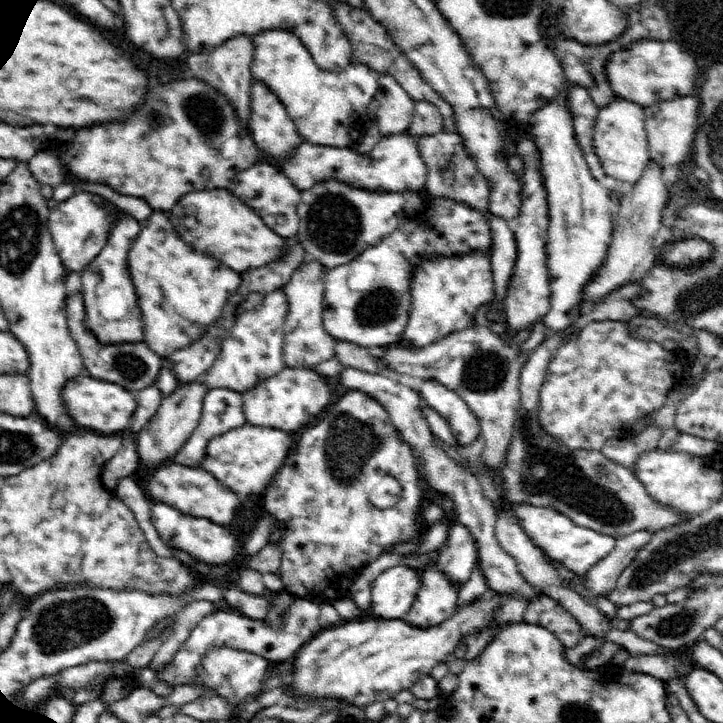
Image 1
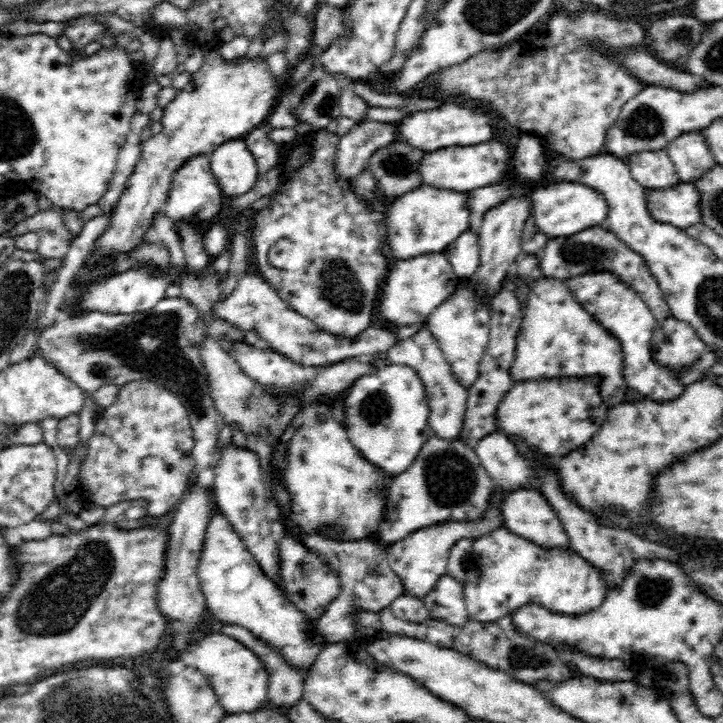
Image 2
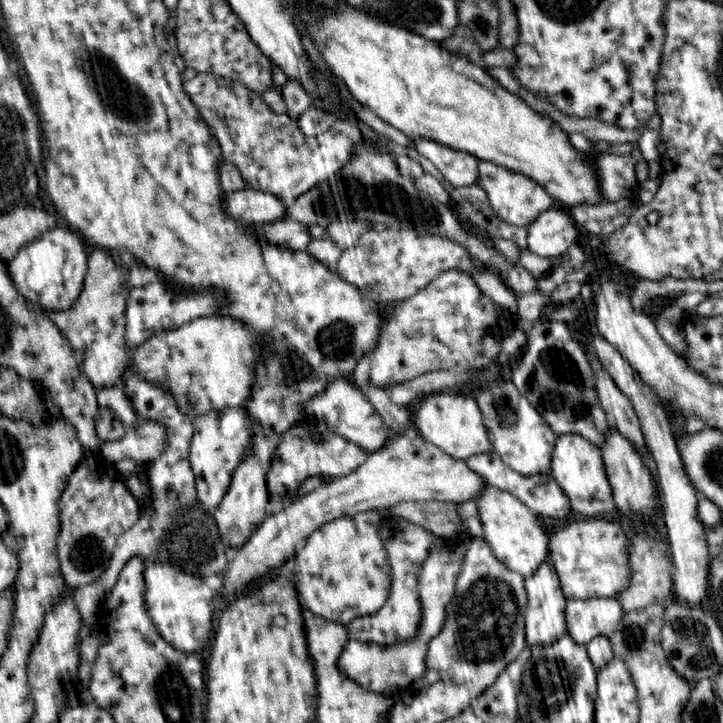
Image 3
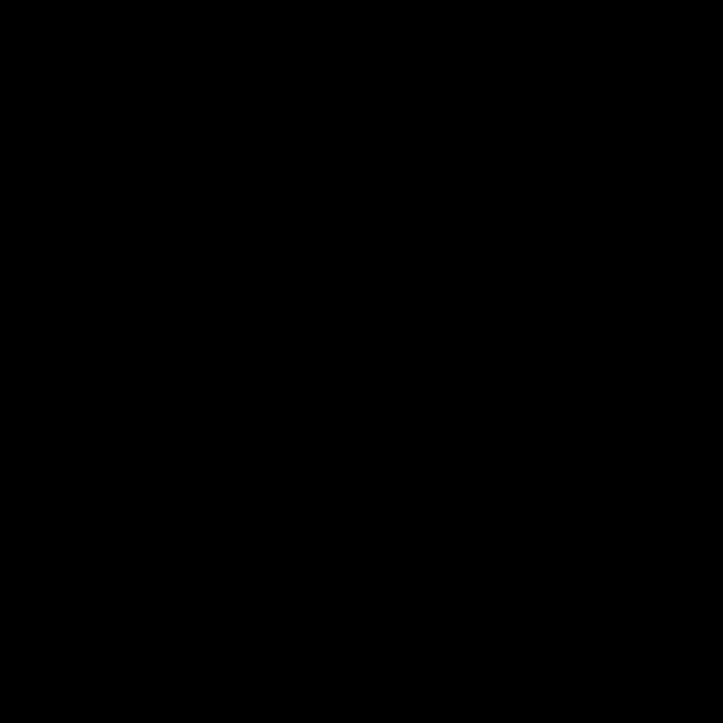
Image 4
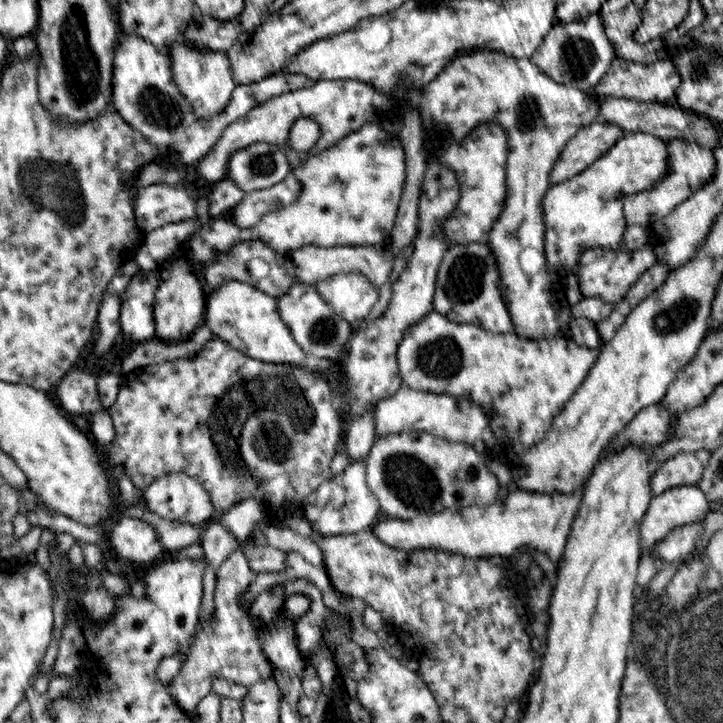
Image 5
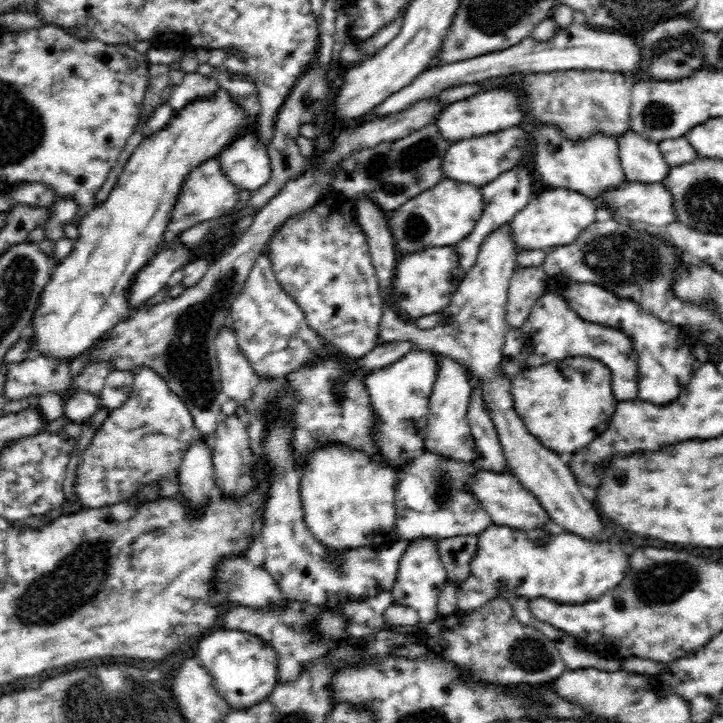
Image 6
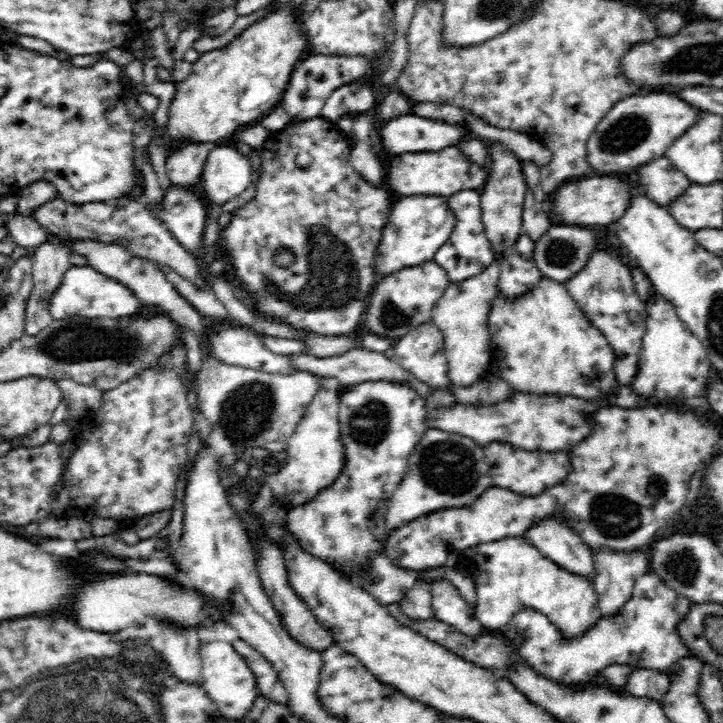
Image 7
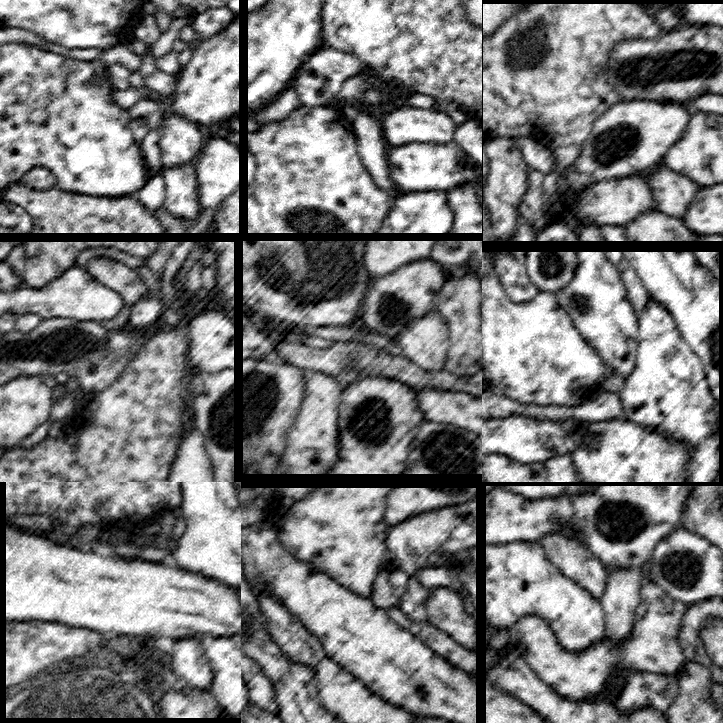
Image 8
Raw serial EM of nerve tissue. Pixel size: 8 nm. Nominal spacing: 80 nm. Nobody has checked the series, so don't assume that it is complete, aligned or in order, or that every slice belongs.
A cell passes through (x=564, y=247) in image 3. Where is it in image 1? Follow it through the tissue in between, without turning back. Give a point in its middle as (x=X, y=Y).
(x=394, y=590)

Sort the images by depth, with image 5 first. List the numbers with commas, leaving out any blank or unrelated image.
5, 8, 7, 1, 2, 6, 3

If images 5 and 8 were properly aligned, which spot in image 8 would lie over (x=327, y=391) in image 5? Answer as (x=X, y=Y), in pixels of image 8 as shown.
(x=332, y=319)

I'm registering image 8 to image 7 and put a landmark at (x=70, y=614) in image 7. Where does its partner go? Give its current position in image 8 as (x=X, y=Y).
(x=76, y=609)

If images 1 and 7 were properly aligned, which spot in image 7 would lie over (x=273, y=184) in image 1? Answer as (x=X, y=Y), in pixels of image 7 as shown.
(x=520, y=480)

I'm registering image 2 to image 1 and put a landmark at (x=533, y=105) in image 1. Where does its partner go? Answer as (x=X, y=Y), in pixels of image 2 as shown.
(x=324, y=668)

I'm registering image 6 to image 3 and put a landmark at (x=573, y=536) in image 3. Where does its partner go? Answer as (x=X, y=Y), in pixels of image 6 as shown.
(x=553, y=166)

